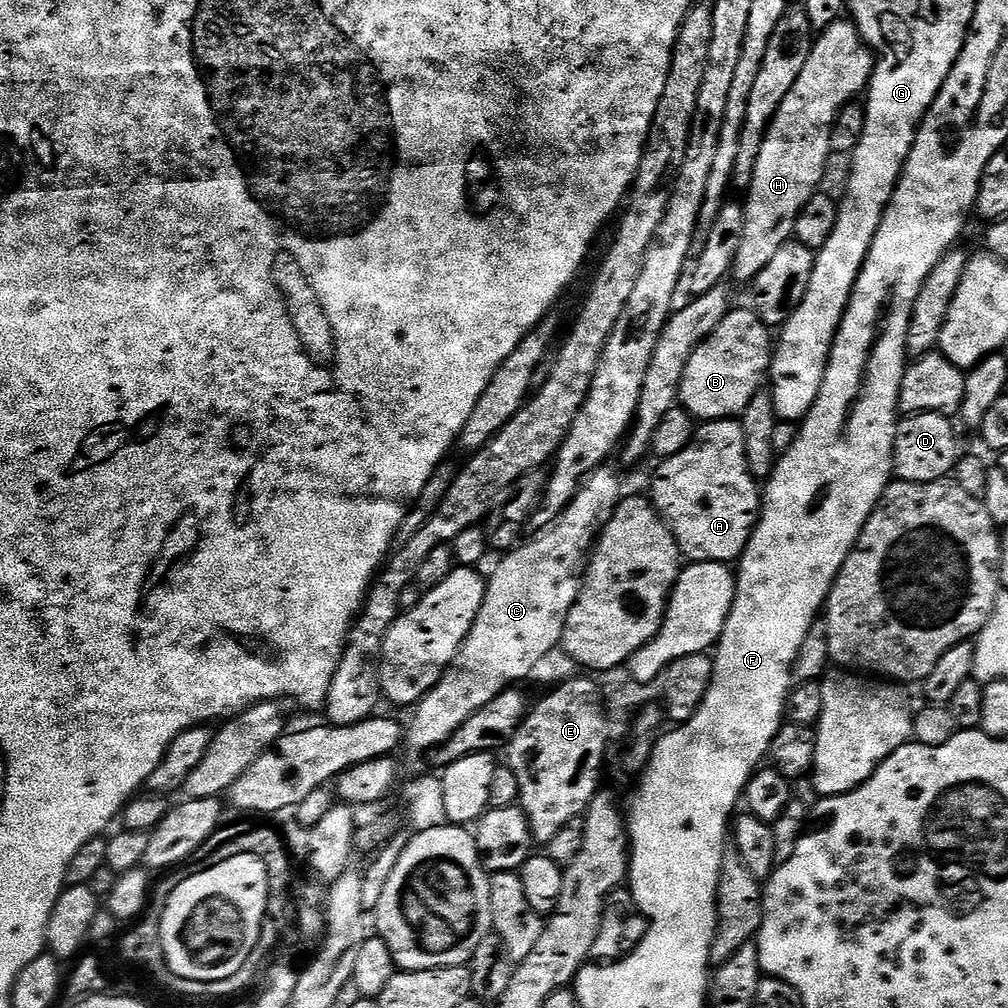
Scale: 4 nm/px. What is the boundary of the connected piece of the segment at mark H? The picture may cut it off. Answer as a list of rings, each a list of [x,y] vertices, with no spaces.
[[[847,19],[837,20],[815,37],[810,58],[806,58],[806,67],[802,74],[798,74],[798,82],[794,82],[790,94],[782,98],[782,106],[778,106],[776,117],[768,127],[768,133],[762,142],[762,154],[758,154],[758,166],[754,166],[752,181],[746,189],[748,200],[743,201],[746,226],[742,229],[742,242],[738,245],[738,254],[734,257],[734,266],[730,273],[733,281],[736,279],[738,283],[747,285],[769,264],[770,258],[774,258],[778,246],[793,239],[792,231],[798,222],[798,214],[802,206],[806,206],[806,202],[810,202],[812,195],[818,191],[826,158],[833,151],[830,134],[836,115],[840,113],[840,109],[853,103],[859,92],[861,95],[867,89],[873,67],[872,49],[860,37],[855,24]]]

